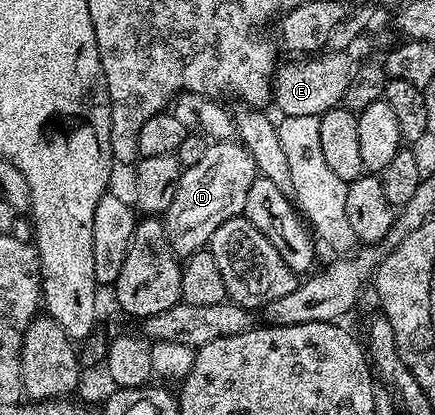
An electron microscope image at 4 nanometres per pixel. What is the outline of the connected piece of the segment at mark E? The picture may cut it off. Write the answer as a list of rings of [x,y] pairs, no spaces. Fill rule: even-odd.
[[[359,36],[346,50],[334,50],[320,56],[309,56],[304,60],[289,62],[276,67],[272,79],[272,105],[277,105],[284,117],[320,116],[335,106],[342,105],[351,80],[361,71],[365,58],[373,50],[369,36]]]

